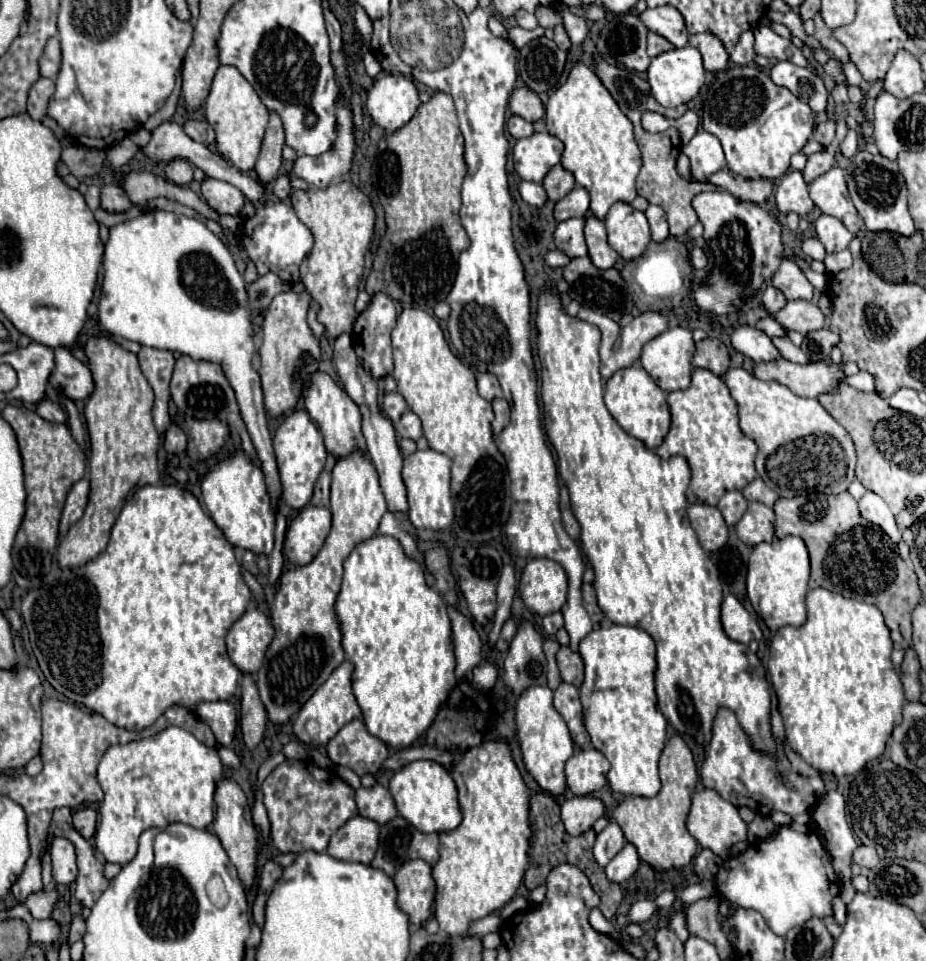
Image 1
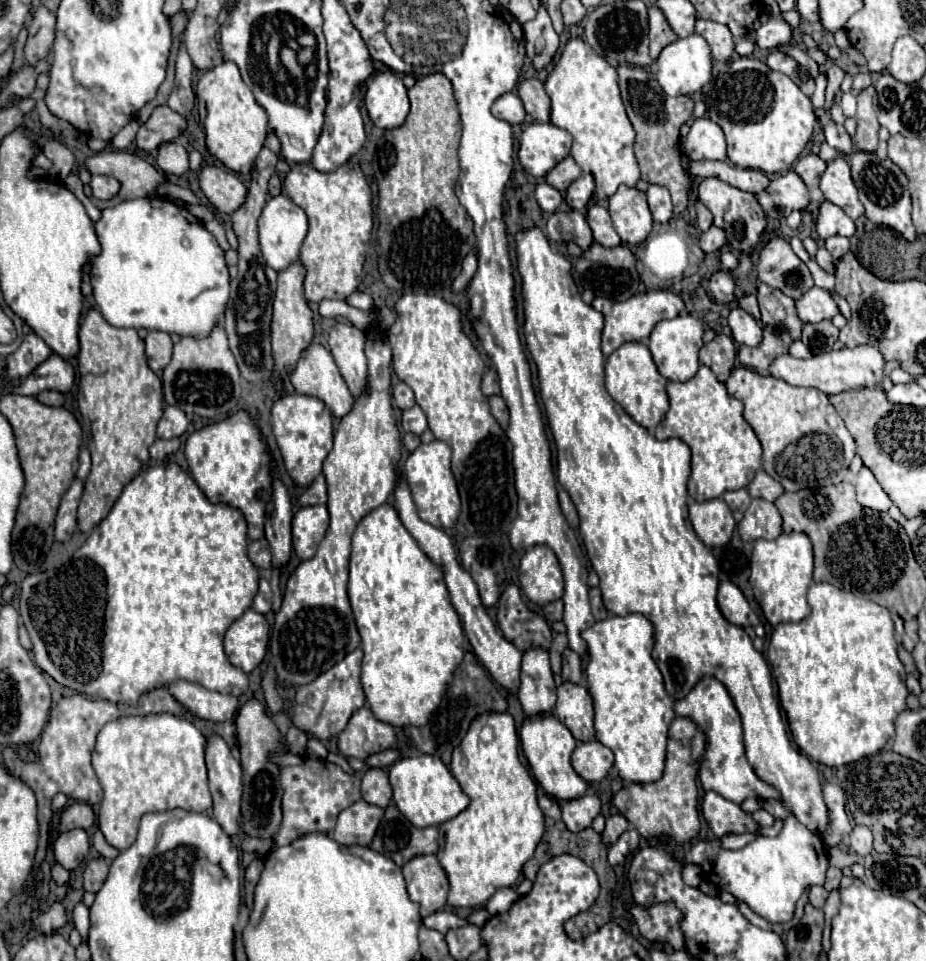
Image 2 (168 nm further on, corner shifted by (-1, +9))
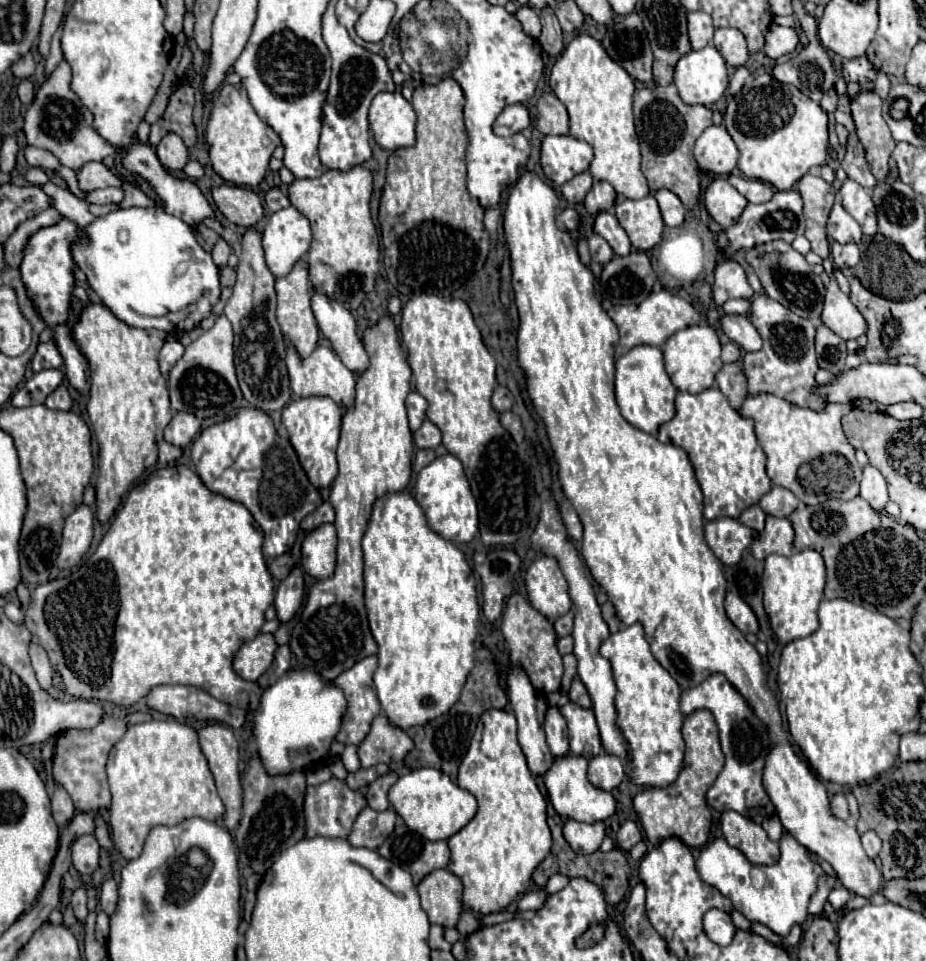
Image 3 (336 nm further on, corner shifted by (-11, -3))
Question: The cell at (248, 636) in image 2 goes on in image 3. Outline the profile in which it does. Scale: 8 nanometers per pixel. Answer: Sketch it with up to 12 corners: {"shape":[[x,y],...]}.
{"shape":[[257,634],[233,656],[243,680],[257,680],[273,662],[273,634]]}

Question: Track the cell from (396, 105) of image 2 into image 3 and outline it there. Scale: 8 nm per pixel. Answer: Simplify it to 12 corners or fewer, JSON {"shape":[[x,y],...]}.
{"shape":[[381,92],[369,128],[383,150],[415,144],[413,106]]}

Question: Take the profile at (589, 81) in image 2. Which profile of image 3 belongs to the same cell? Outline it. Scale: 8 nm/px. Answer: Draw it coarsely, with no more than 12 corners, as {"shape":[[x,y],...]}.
{"shape":[[577,34],[549,86],[593,180],[649,194],[633,126],[635,80]]}

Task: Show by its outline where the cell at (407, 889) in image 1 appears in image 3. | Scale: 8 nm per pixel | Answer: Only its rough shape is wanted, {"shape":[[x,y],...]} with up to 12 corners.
{"shape":[[435,870],[419,884],[431,924],[455,928],[461,880]]}

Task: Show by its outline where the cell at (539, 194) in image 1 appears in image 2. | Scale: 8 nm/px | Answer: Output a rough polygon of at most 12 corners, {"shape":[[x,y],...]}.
{"shape":[[535,186],[535,200],[545,212],[555,212],[563,196],[553,186]]}

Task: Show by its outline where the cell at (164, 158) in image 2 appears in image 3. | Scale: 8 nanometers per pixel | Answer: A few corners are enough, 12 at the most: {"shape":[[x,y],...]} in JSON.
{"shape":[[167,132],[155,152],[167,170],[187,164],[187,148]]}

